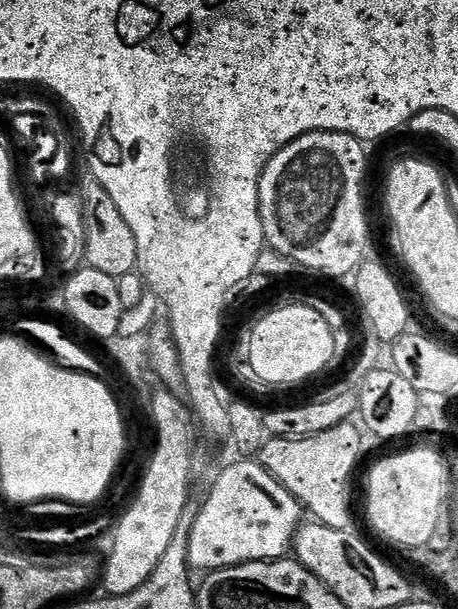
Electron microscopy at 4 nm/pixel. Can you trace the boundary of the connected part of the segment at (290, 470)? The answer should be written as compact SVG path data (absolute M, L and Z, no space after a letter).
M348 421L336 428L328 428L328 432L320 432L320 436L308 436L304 440L272 438L264 444L260 455L262 467L273 478L280 480L280 484L284 484L284 488L288 488L288 492L292 492L294 499L309 513L311 510L317 521L328 528L345 531L349 531L354 522L353 516L350 515L350 481L354 478L354 469L357 468L358 457L362 454L363 431L354 425L353 421Z

